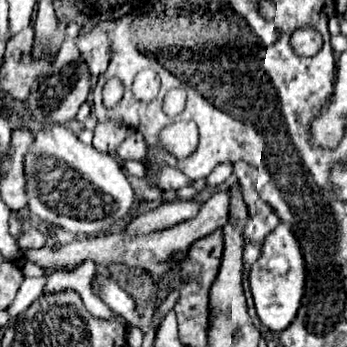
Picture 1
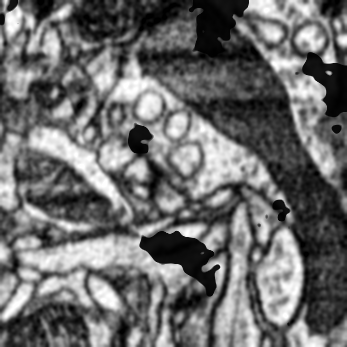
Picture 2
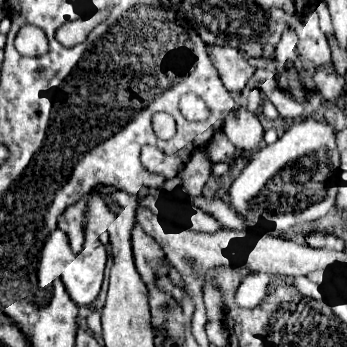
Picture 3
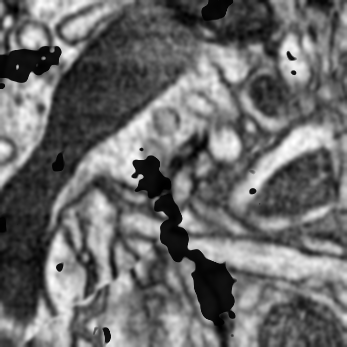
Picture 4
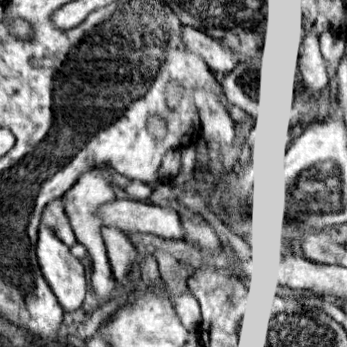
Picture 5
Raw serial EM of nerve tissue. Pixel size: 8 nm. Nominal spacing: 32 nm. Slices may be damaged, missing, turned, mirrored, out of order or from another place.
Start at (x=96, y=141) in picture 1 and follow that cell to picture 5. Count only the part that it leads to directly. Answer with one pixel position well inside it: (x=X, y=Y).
(x=216, y=123)

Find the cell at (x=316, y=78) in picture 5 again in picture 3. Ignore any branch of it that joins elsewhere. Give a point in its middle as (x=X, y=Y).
(x=310, y=41)

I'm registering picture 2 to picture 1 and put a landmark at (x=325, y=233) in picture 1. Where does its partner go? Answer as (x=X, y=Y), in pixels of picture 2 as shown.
(x=329, y=231)

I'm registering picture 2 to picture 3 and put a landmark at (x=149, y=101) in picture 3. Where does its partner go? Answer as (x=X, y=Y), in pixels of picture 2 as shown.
(x=191, y=100)

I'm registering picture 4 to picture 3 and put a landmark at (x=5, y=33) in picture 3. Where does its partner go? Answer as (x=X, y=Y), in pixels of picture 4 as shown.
(x=7, y=29)

